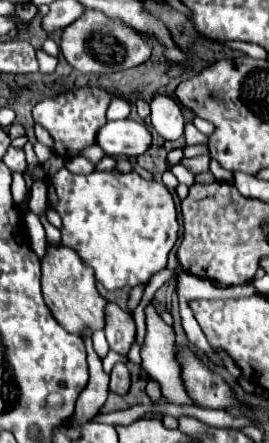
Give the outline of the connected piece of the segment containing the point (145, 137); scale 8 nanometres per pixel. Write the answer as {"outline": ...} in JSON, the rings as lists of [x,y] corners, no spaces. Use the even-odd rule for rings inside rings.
{"outline":[[[130,118],[108,122],[98,130],[98,144],[108,156],[142,156],[150,142],[148,126]]]}

